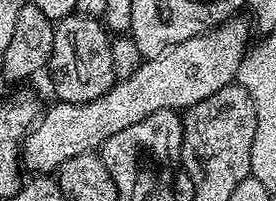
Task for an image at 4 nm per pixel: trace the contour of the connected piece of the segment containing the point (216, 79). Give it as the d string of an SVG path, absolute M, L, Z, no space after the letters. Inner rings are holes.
M242 17L226 19L218 27L192 37L188 41L180 41L180 45L170 47L162 55L147 58L132 73L132 77L120 79L114 86L108 89L96 101L87 103L63 103L55 102L55 107L50 107L39 114L35 124L26 132L26 138L22 141L20 148L20 163L26 167L30 173L54 173L72 157L80 157L97 152L108 141L108 137L113 137L115 133L120 133L120 129L128 129L128 125L136 125L136 121L144 121L144 117L152 117L160 109L181 112L183 109L196 105L196 101L204 101L204 97L212 97L220 89L224 89L228 84L235 82L238 77L238 70L244 61L246 52L251 46L250 31L252 27L246 23Z

